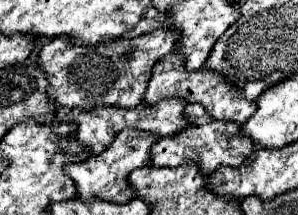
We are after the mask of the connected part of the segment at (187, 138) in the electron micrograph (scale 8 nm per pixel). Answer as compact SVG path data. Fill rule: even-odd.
M193 103L191 107L193 107L193 123L189 123L183 131L171 137L163 137L153 145L151 151L153 167L179 167L187 161L197 161L201 173L211 175L221 165L239 167L255 151L255 145L251 145L251 141L239 137L239 125L235 125L233 121L215 121L199 103Z

